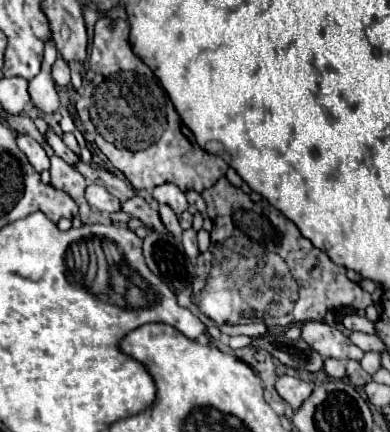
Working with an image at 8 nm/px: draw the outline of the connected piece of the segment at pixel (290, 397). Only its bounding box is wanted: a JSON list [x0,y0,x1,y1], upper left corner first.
[276,375,312,411]

